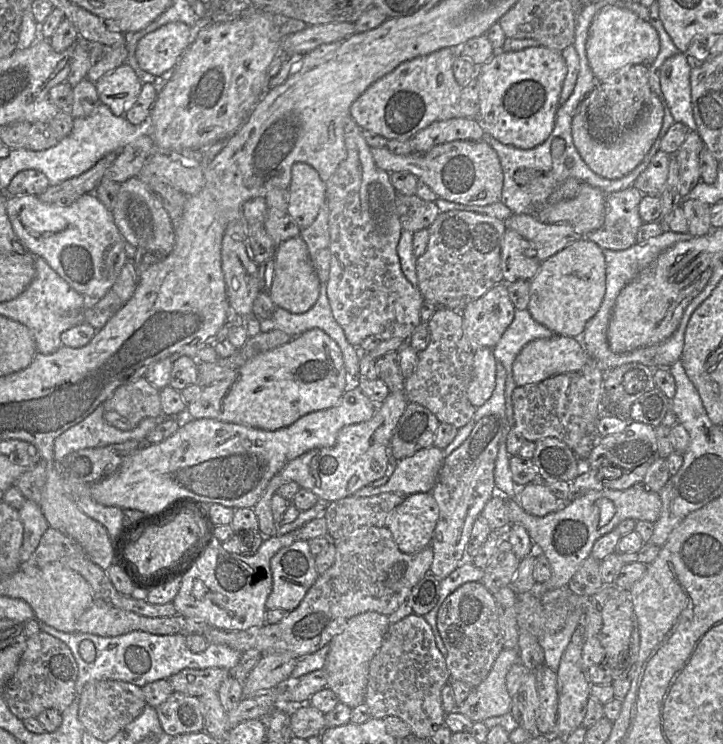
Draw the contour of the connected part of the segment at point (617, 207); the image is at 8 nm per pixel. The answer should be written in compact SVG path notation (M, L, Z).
M633 186L608 194L604 223L586 238L603 250L626 250L634 246L638 230L643 224L639 204L644 196Z

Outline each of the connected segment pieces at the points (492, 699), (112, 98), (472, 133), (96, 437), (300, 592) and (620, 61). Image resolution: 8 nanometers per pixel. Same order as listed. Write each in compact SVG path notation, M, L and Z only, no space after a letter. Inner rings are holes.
M504 649L496 659L487 678L472 689L467 700L458 707L458 712L473 723L511 713L512 697L506 685L511 667L520 662L518 649Z
M123 63L95 82L99 100L116 116L122 116L138 98L143 83L134 69Z
M457 117L433 122L411 138L416 152L426 152L432 147L454 140L481 140L485 134L474 118Z
M103 403L78 424L72 426L54 441L54 459L59 463L65 456L80 449L104 447L110 444L123 443L128 440L145 442L150 431L167 418L183 423L182 415L148 417L143 419L132 430L120 430L104 419Z
M296 540L280 549L270 561L272 591L266 608L290 612L298 607L318 577L309 541Z
M607 5L593 18L586 42L586 54L597 80L604 80L626 66L637 64L650 66L659 52L660 38L657 31L630 9Z

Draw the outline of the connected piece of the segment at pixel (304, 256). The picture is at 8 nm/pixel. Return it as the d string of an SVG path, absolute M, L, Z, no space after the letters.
M295 236L277 246L274 255L275 277L269 295L277 307L291 313L308 311L317 301L320 293L320 280L310 259L307 244L300 236Z

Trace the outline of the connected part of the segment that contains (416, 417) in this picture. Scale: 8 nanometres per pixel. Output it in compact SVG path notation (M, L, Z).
M409 402L391 439L391 455L400 461L434 445L440 422L427 408Z

